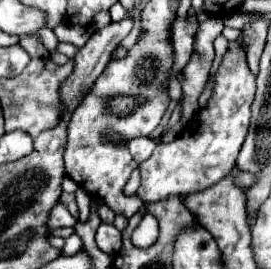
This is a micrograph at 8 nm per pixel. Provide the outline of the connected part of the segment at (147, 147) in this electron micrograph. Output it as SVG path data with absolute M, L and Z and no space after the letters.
M136 137L136 139L130 139L130 141L128 141L128 149L130 149L132 159L134 159L136 163L146 161L146 159L152 155L154 147L156 147L156 141L150 139L150 137Z

